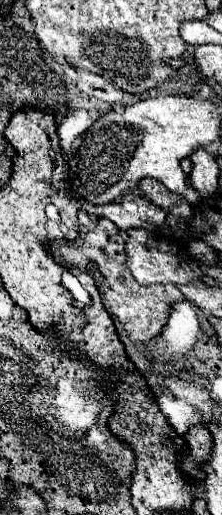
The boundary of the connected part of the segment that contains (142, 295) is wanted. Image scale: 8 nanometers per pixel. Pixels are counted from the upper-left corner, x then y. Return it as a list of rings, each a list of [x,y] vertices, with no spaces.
[[[105,218],[99,220],[95,230],[87,232],[83,238],[79,238],[77,244],[73,244],[73,242],[61,244],[61,256],[55,260],[59,264],[63,264],[65,268],[79,268],[83,272],[89,272],[95,278],[101,298],[103,298],[103,304],[109,308],[109,312],[113,316],[117,316],[125,324],[125,330],[133,344],[143,344],[143,342],[151,340],[153,336],[157,336],[163,330],[163,326],[167,324],[169,306],[173,302],[183,300],[183,294],[173,284],[141,286],[129,276],[129,270],[121,270],[127,266],[125,264],[125,260],[127,260],[125,242],[121,240],[117,226]]]

